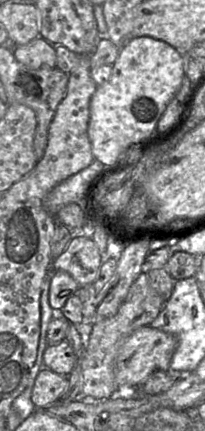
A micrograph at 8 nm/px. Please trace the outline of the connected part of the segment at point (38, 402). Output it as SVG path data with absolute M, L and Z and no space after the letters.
M43 367L38 373L31 394L31 400L37 409L61 400L68 388L68 376L62 376Z

